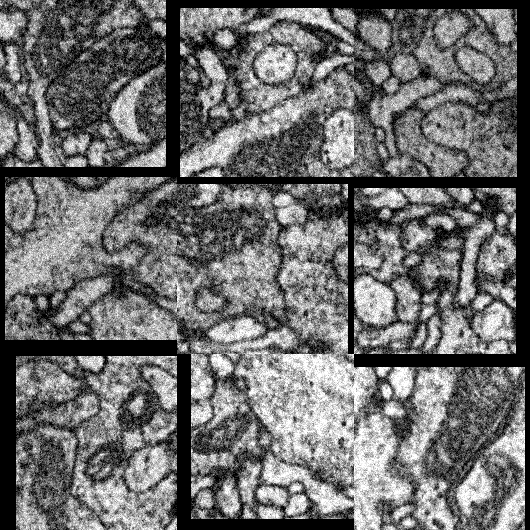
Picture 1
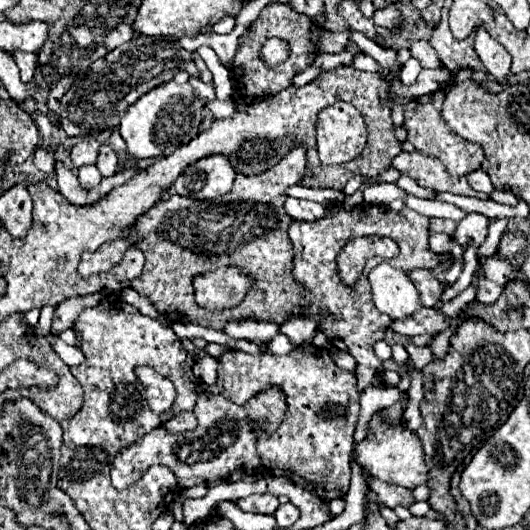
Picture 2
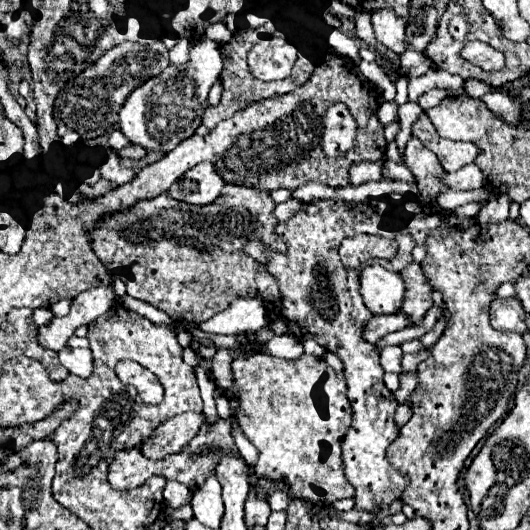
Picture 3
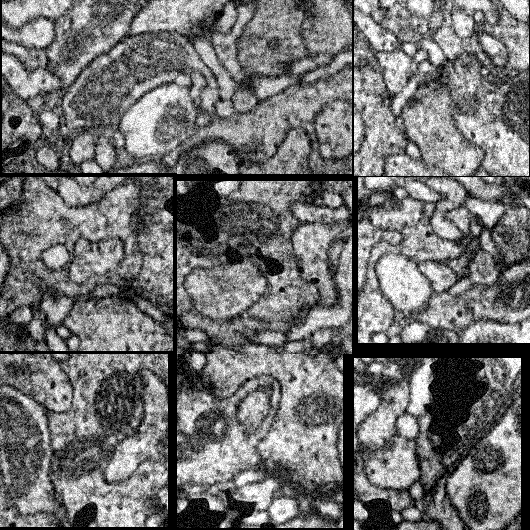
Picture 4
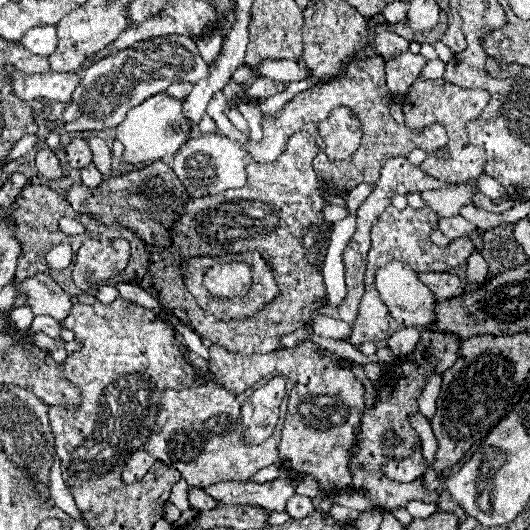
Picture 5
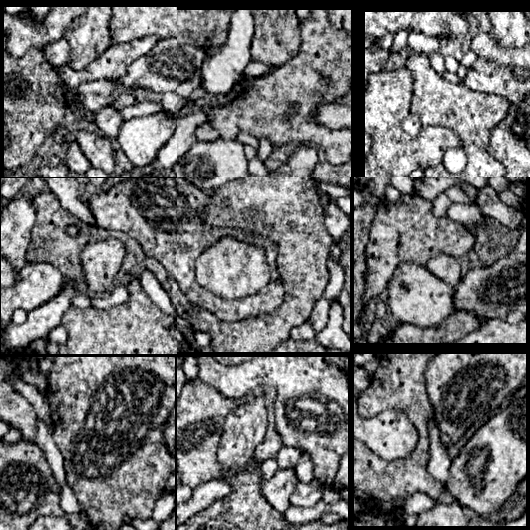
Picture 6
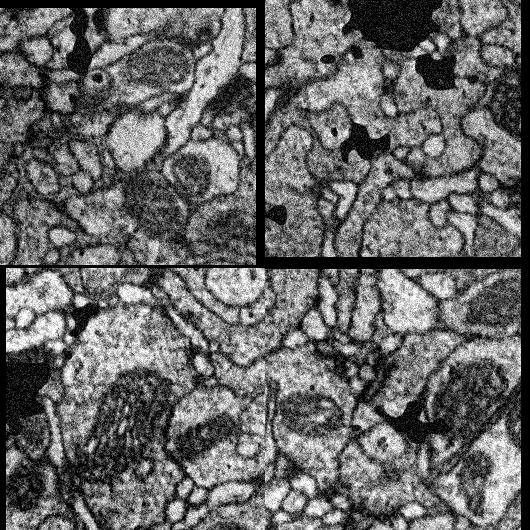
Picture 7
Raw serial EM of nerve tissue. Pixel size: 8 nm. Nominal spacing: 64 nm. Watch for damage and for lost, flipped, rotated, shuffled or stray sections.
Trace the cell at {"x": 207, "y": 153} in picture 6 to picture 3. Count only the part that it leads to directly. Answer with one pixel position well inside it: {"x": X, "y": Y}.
{"x": 200, "y": 186}

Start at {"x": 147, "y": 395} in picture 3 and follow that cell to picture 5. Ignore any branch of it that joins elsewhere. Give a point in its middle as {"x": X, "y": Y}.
{"x": 199, "y": 430}

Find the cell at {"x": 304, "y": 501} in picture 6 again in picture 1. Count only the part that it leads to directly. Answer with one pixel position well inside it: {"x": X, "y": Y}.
{"x": 298, "y": 505}

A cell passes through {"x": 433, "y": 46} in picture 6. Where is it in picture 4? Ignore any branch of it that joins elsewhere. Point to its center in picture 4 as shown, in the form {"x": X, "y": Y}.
{"x": 420, "y": 3}

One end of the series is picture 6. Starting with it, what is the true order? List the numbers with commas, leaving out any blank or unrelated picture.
6, 7, 5, 4, 2, 1, 3

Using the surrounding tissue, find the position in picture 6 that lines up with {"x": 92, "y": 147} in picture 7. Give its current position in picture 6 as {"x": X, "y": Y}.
{"x": 105, "y": 145}

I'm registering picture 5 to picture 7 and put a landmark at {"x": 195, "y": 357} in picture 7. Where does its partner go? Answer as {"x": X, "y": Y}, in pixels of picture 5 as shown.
{"x": 189, "y": 354}

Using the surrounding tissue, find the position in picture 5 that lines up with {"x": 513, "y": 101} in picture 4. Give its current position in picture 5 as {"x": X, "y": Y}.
{"x": 514, "y": 102}

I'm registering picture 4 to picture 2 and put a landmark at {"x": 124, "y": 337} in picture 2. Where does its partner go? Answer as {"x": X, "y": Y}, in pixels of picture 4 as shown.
{"x": 120, "y": 334}

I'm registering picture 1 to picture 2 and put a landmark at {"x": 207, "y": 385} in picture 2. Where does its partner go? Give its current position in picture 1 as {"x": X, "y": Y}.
{"x": 221, "y": 373}

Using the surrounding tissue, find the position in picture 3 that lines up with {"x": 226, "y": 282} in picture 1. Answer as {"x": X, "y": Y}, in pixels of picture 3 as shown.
{"x": 232, "y": 275}

